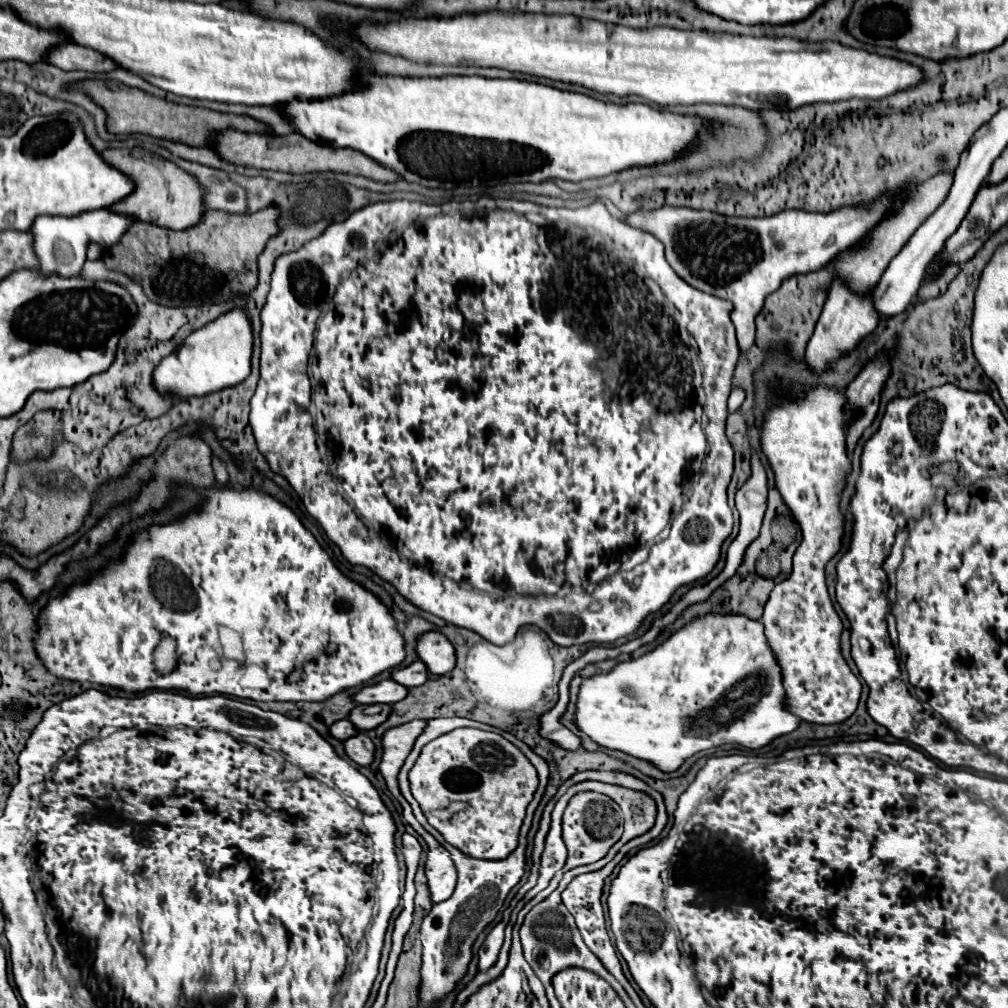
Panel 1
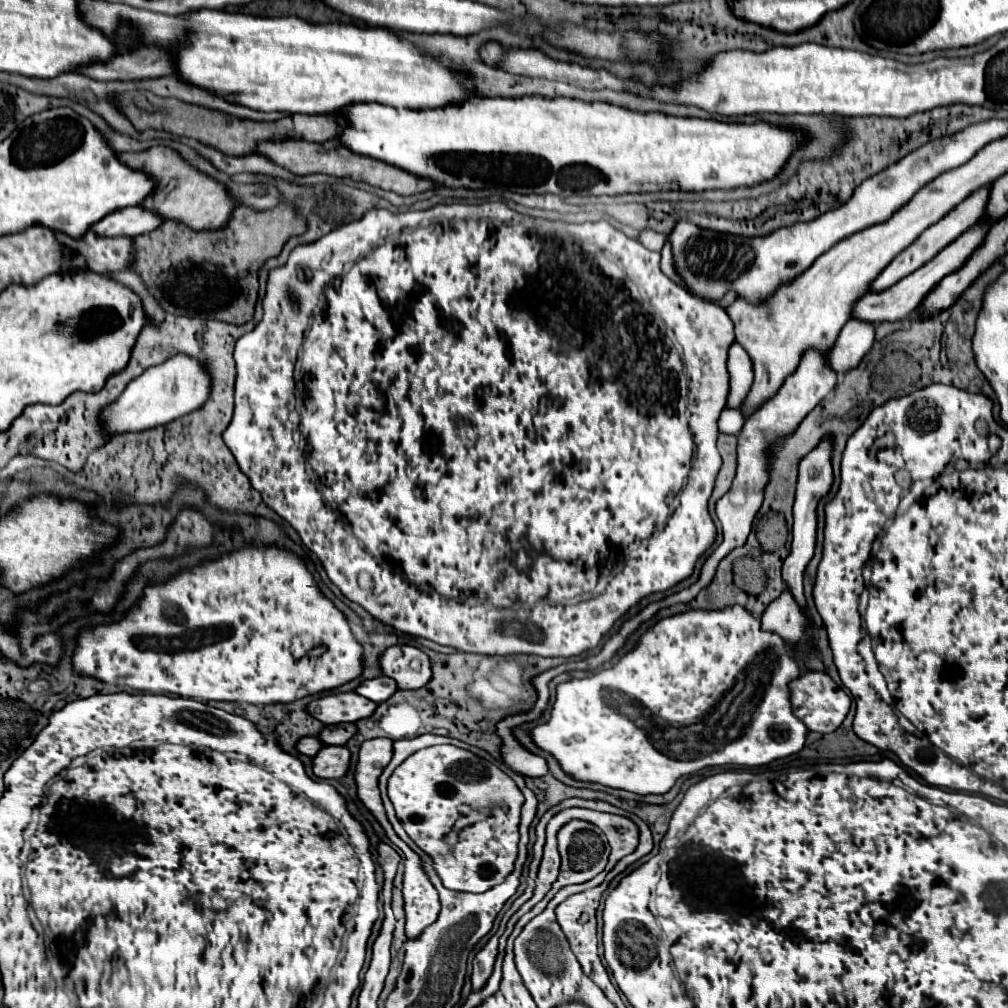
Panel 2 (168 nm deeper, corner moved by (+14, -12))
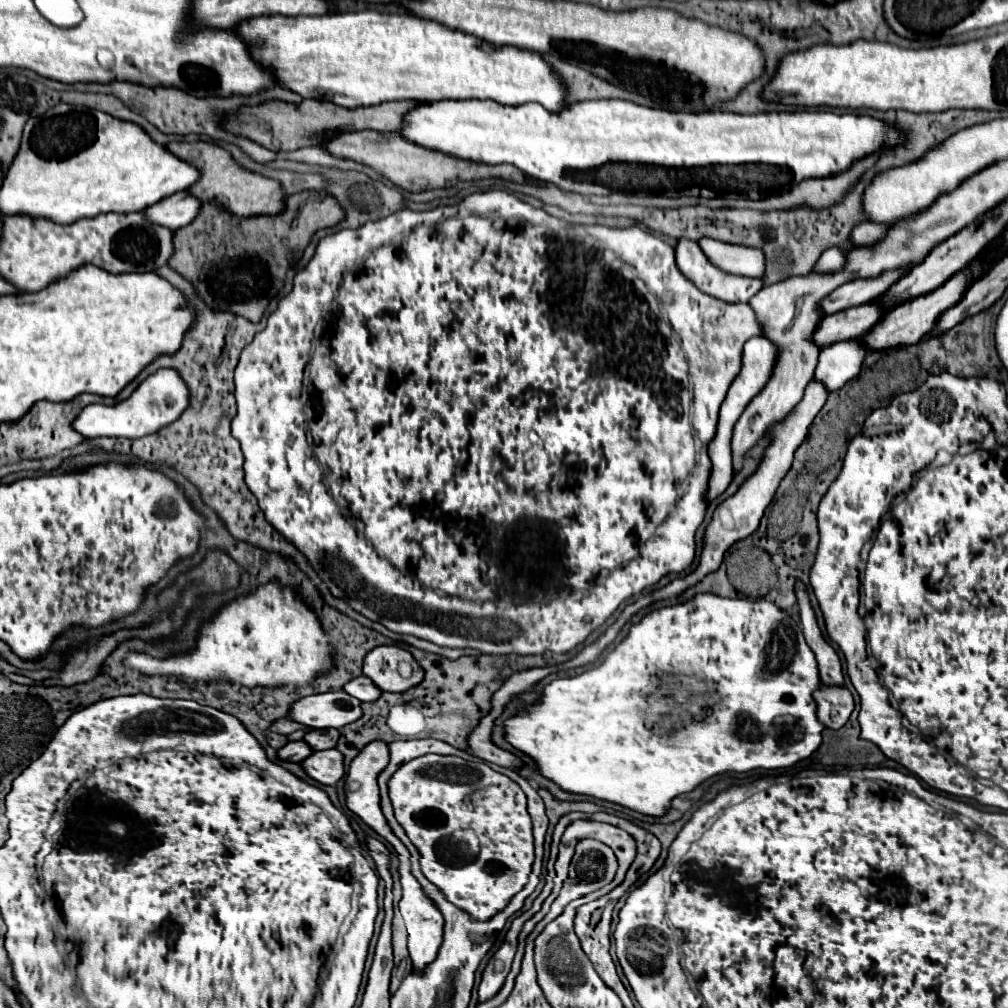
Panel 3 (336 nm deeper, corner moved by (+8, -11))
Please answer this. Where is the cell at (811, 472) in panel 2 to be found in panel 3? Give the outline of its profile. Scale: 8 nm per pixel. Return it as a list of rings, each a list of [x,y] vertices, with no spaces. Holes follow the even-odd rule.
[[[798,580],[796,582],[796,596],[798,596],[798,604],[800,604],[800,618],[802,618],[802,626],[804,626],[804,636],[808,646],[812,648],[812,652],[816,654],[818,666],[820,666],[820,678],[824,686],[844,686],[844,674],[842,674],[842,662],[838,658],[838,654],[834,652],[834,648],[824,640],[814,610],[808,602],[808,594],[804,584]]]

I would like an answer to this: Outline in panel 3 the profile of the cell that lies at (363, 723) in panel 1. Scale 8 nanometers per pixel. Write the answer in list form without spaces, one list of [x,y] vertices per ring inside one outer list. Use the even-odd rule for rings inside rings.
[[[326,728],[326,730],[310,730],[304,736],[304,742],[312,748],[312,750],[328,750],[334,748],[338,742],[338,730],[334,728]]]

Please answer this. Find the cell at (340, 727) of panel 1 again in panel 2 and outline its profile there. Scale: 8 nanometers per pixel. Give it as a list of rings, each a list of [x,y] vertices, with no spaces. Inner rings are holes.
[[[302,737],[296,747],[298,747],[300,753],[304,753],[308,757],[314,757],[318,753],[318,749],[322,749],[324,745],[322,745],[322,741],[318,741],[318,737]]]

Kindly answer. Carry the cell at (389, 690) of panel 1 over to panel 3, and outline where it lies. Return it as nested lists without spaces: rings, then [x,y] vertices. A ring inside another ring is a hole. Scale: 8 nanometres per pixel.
[[[344,690],[300,698],[288,710],[290,720],[318,730],[324,728],[340,730],[342,726],[358,720],[360,714],[362,714],[360,700],[348,696]]]

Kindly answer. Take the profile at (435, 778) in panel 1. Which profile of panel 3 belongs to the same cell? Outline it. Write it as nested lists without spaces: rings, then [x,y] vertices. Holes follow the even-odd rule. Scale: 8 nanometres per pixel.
[[[426,754],[412,762],[406,762],[400,770],[396,770],[388,780],[388,790],[390,790],[390,802],[398,824],[404,828],[406,836],[422,856],[420,858],[422,874],[432,884],[436,884],[440,892],[444,892],[448,902],[468,912],[470,920],[476,920],[476,922],[490,920],[492,916],[496,916],[496,912],[502,912],[508,900],[512,900],[512,896],[528,884],[528,876],[532,872],[532,862],[534,862],[532,822],[526,810],[524,792],[508,776],[494,772],[482,760],[466,762],[456,756]],[[458,830],[472,830],[478,836],[480,840],[478,854],[470,858],[460,854],[456,854],[454,858],[448,858],[448,834],[454,834]]]

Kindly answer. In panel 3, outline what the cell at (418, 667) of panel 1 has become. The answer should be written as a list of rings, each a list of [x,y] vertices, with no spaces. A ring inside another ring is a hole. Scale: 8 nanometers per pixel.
[[[360,676],[360,678],[356,678],[356,680],[350,680],[348,684],[344,684],[342,690],[348,692],[350,696],[358,698],[360,702],[374,702],[374,700],[378,700],[380,694],[382,694],[380,688],[376,688],[376,686],[372,684],[372,680],[368,680],[366,676]]]

